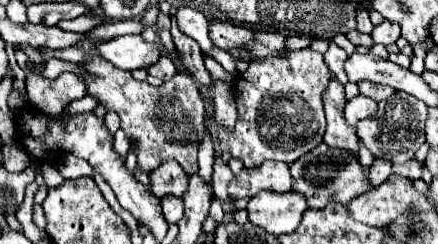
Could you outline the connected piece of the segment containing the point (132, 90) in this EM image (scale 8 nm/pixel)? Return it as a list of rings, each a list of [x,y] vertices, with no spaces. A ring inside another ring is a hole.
[[[103,57],[91,59],[85,67],[89,71],[89,77],[85,77],[89,95],[99,97],[107,111],[119,113],[121,129],[135,141],[137,163],[145,173],[151,173],[151,169],[159,167],[167,159],[179,161],[187,175],[197,173],[197,151],[205,135],[205,107],[197,83],[187,73],[177,73],[171,79],[171,93],[165,95],[161,87],[153,87],[147,81],[135,81],[129,71],[117,69]],[[161,125],[167,125],[167,131],[161,129]]]

